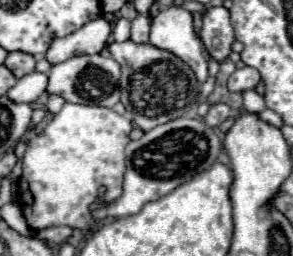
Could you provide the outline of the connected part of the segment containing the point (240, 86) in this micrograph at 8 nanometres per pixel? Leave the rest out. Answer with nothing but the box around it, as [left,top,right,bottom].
[228,67,260,93]

